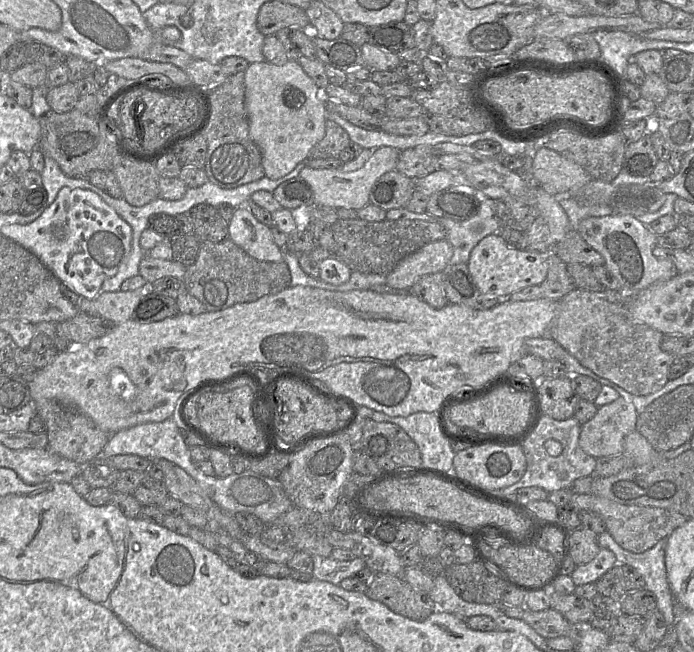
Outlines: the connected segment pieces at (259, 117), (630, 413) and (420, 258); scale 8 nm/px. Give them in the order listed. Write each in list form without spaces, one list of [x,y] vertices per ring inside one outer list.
[[[297,61],[283,65],[251,63],[245,70],[245,105],[249,133],[260,149],[265,176],[281,178],[309,159],[311,149],[326,132],[327,108],[322,89]]]
[[[622,397],[598,407],[596,414],[581,425],[578,444],[588,455],[599,458],[624,452],[624,439],[636,430],[638,413]]]
[[[447,239],[429,243],[409,254],[386,275],[386,284],[397,290],[409,290],[421,277],[442,272],[451,261],[453,247]]]

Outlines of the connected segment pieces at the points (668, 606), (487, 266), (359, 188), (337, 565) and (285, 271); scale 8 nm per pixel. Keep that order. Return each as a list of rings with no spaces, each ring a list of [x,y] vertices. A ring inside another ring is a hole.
[[[606,530],[598,535],[600,548],[606,548],[615,554],[617,563],[629,565],[644,578],[646,588],[657,598],[657,607],[669,625],[675,624],[675,599],[667,579],[665,554],[668,537],[659,540],[652,548],[633,553],[622,548]]]
[[[499,233],[483,238],[472,249],[466,264],[476,286],[486,296],[509,297],[525,287],[540,285],[547,276],[546,255],[511,247]]]
[[[379,147],[373,150],[369,160],[354,171],[342,169],[315,169],[305,166],[299,176],[306,180],[312,188],[314,206],[348,208],[360,210],[370,203],[370,192],[375,182],[385,173],[396,169],[401,150],[393,147]]]
[[[312,555],[312,559],[313,577],[337,585],[345,578],[355,577],[366,567],[365,562],[358,557],[350,561],[338,561],[331,557]]]
[[[226,238],[221,242],[200,241],[198,257],[187,267],[183,281],[186,292],[196,297],[207,311],[219,311],[290,287],[291,274],[284,260],[257,260]]]

